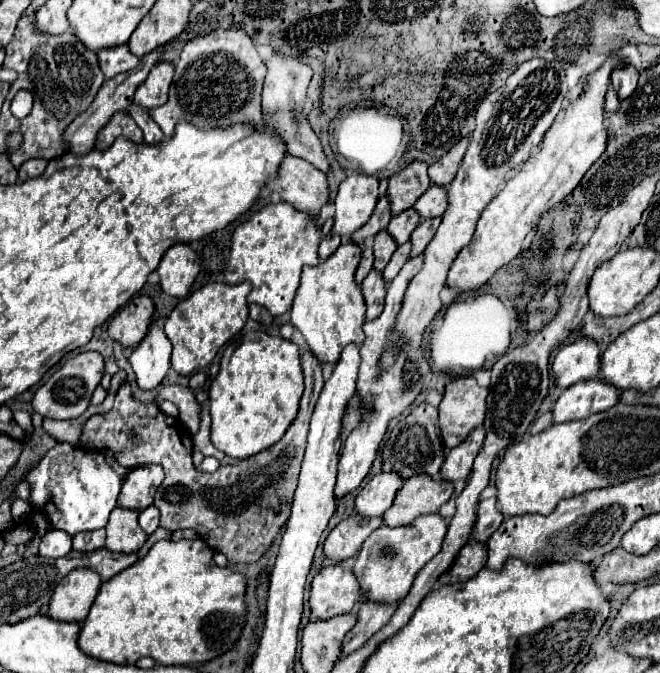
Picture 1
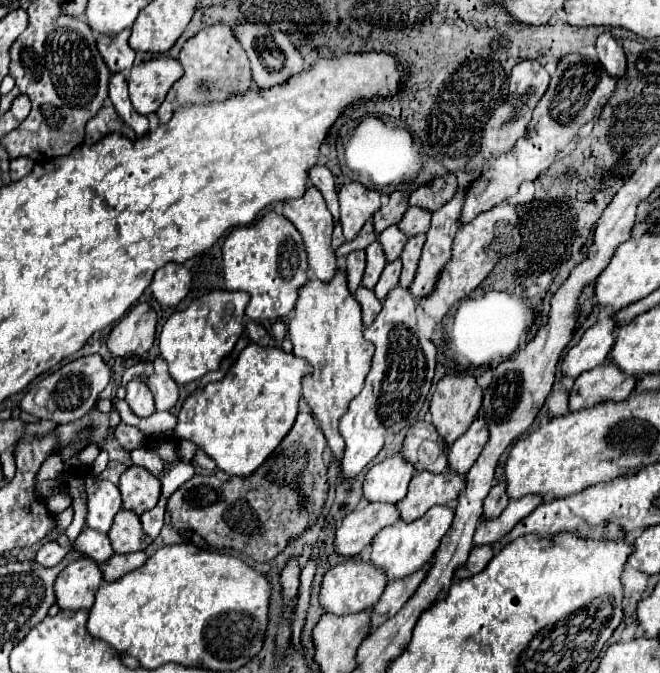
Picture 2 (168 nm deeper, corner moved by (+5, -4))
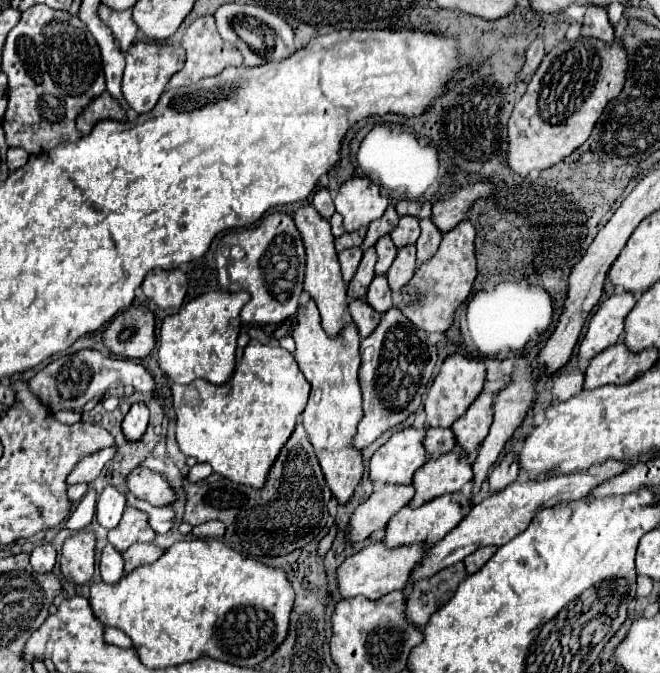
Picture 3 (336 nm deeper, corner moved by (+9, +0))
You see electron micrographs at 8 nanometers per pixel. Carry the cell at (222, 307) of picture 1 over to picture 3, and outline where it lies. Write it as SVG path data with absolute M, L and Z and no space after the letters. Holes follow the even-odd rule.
M206 292L176 314L164 318L160 328L158 364L162 372L176 384L190 384L192 380L206 380L210 384L226 384L236 366L236 338L240 332L240 310L250 300L248 292Z

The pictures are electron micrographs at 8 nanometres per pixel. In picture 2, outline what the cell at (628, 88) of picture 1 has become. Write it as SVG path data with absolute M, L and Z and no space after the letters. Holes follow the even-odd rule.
M608 32L598 36L596 52L598 52L598 58L600 58L602 66L606 68L606 72L612 78L622 80L626 76L626 56L624 56L622 48L618 46L618 42Z

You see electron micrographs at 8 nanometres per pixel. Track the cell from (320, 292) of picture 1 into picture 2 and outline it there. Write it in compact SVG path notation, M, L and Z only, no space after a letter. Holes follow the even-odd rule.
M338 268L330 282L310 280L298 288L298 300L288 324L288 334L294 344L294 354L306 358L314 368L312 374L302 378L302 396L312 408L330 450L340 462L344 438L338 432L338 422L348 412L350 400L362 390L370 356L374 354L374 344L362 336L360 304L348 290L344 268Z

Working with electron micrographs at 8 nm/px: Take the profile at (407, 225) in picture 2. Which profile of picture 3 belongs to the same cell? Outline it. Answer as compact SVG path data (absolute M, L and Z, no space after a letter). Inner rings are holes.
M402 216L398 226L392 230L390 238L394 242L396 248L404 248L404 246L410 246L410 244L416 244L420 236L420 228L418 228L418 218L412 218L412 216Z

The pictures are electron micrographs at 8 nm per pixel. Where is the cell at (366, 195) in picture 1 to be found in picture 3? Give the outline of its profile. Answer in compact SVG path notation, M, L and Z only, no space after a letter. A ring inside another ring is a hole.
M352 178L340 186L334 204L344 218L346 232L352 232L378 220L388 208L390 198L370 178Z

